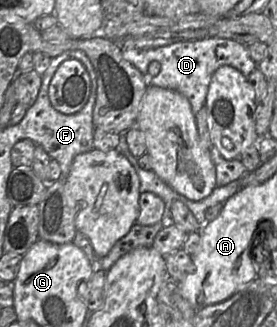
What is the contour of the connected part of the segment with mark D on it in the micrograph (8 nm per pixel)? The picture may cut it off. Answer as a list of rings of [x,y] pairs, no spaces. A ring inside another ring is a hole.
[[[133,37],[113,41],[118,43],[124,58],[145,75],[146,87],[153,85],[178,91],[189,100],[194,115],[205,106],[211,78],[219,67],[223,65],[232,66],[248,78],[257,64],[250,57],[247,51],[248,47],[232,39],[205,38],[202,40],[179,41],[151,49],[136,48]],[[152,61],[158,61],[161,64],[161,70],[155,76],[148,74],[148,66]]]

